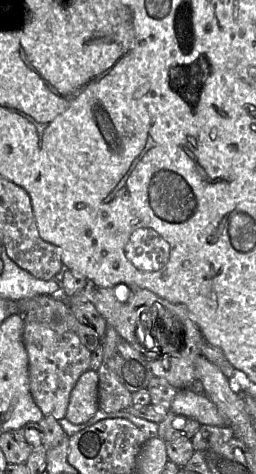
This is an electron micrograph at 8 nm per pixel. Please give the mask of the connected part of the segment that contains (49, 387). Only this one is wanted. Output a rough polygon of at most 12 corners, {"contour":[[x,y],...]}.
{"contour":[[25,322],[31,395],[44,416],[66,417],[90,369],[74,332]]}

